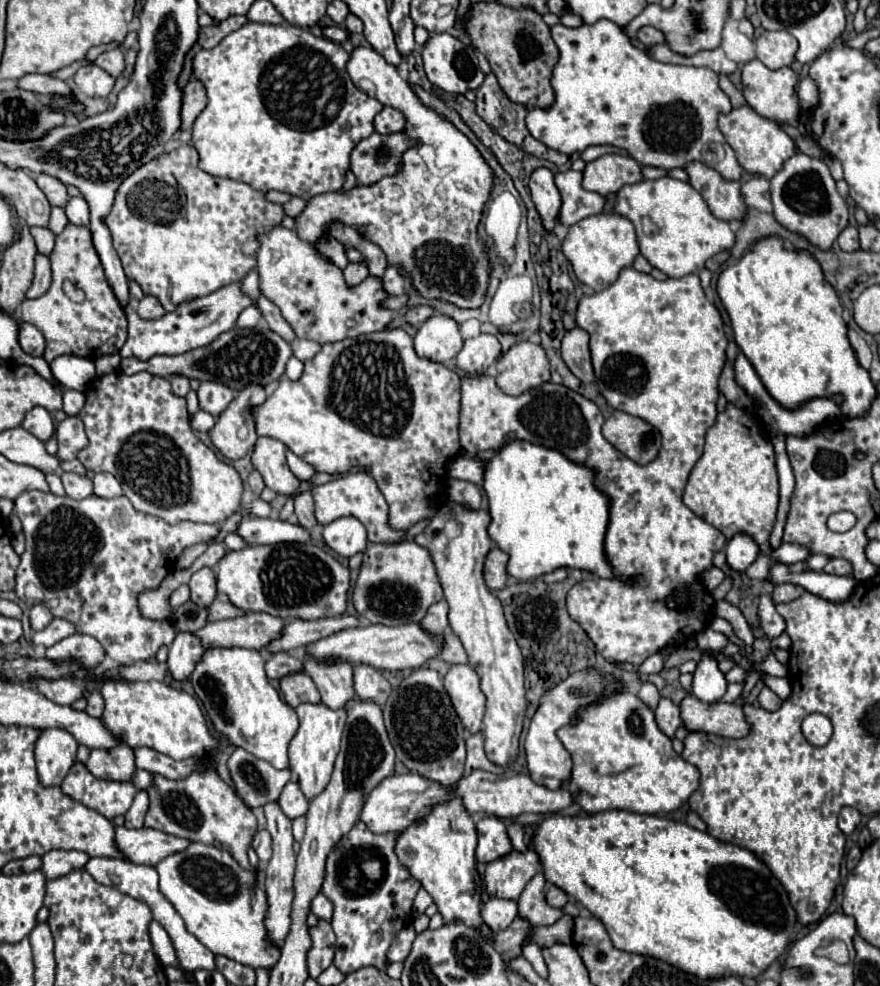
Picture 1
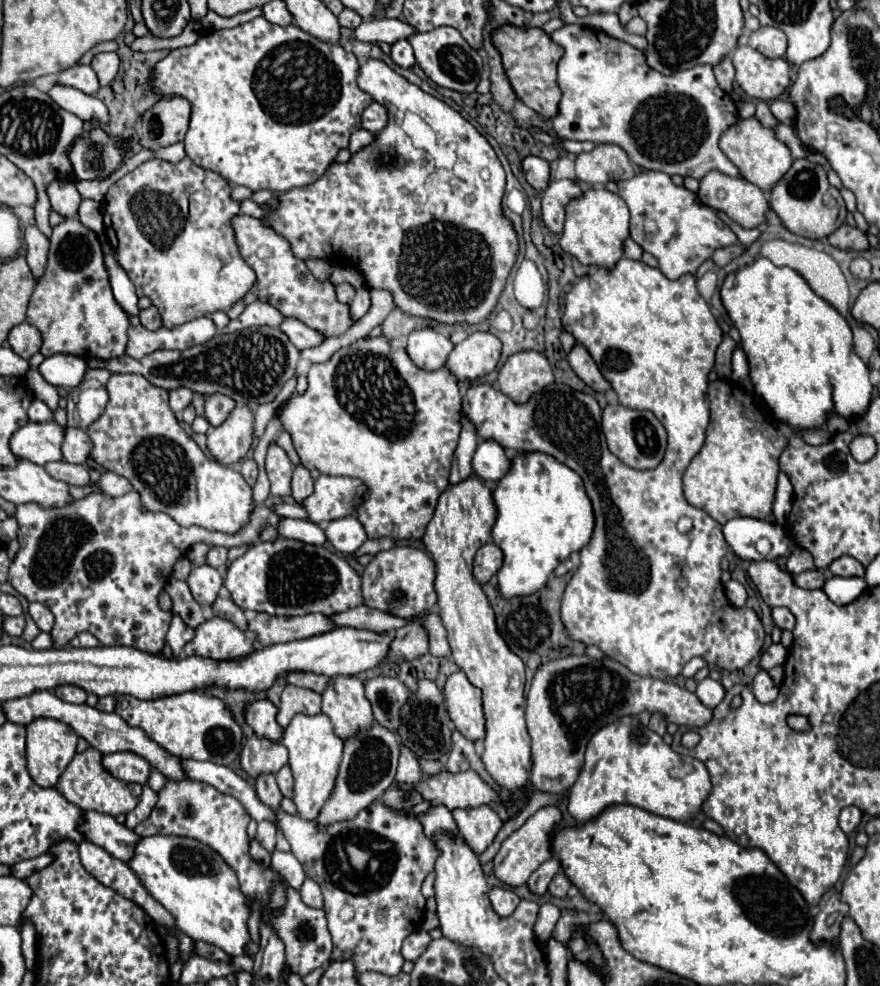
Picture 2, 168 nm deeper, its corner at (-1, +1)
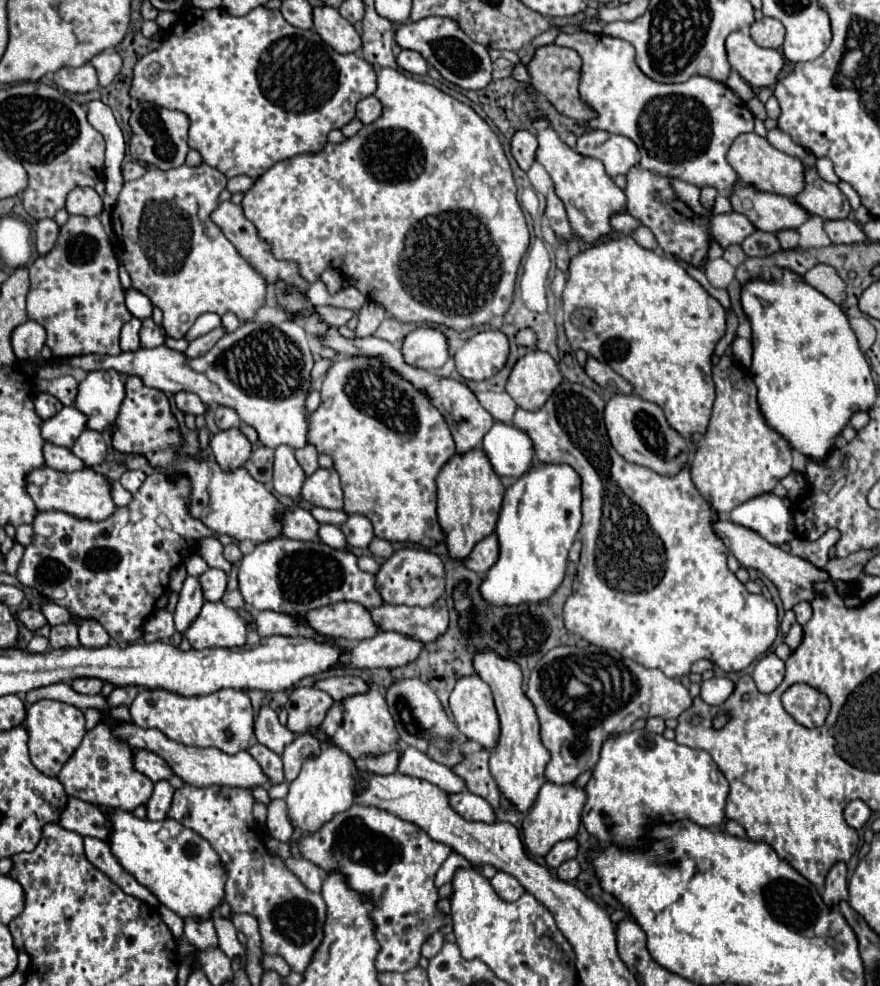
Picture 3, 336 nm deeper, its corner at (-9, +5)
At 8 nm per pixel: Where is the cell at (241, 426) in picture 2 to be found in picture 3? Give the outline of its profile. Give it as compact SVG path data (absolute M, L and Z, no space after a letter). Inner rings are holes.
M240 429L220 431L210 439L210 449L214 453L214 461L220 465L222 471L234 471L246 463L250 457L250 443L240 433Z

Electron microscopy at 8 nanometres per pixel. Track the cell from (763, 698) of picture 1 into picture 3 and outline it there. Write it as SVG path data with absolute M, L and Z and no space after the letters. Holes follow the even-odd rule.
M768 653L756 663L752 677L760 693L770 693L784 679L784 661L778 659L774 653Z

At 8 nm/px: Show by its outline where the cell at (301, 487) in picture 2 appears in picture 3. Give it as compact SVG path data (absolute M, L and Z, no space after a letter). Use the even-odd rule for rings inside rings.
M306 443L302 449L294 449L294 457L306 475L312 475L318 469L318 453L314 445Z

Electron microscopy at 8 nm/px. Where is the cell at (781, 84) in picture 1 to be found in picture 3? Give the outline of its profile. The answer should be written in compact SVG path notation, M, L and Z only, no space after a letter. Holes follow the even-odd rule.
M734 31L726 39L728 63L754 89L770 87L784 65L784 57L776 49L758 47L748 31Z

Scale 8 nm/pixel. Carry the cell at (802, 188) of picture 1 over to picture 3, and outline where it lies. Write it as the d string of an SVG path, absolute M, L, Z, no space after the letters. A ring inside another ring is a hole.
M806 169L806 187L796 197L796 203L810 215L818 215L822 219L846 219L850 213L846 195L838 189L838 185L820 179L816 169Z

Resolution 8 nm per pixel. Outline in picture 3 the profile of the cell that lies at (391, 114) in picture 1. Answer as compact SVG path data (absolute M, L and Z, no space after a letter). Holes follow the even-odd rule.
M370 95L370 97L364 97L358 105L356 105L356 117L362 121L362 123L372 123L376 121L376 117L380 117L382 113L382 105L380 101Z

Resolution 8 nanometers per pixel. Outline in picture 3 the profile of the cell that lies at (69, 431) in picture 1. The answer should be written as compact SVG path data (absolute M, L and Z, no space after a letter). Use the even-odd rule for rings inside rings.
M86 429L70 447L70 451L84 461L86 467L94 467L106 457L106 443L100 433Z

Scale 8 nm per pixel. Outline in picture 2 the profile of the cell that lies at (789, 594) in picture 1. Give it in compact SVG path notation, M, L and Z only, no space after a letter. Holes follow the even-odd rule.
M804 571L798 575L792 575L792 581L802 589L820 589L824 583L824 575L818 571Z

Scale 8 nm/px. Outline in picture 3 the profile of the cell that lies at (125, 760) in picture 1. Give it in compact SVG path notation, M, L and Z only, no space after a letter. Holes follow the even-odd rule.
M140 749L134 753L134 765L140 773L150 777L154 783L162 779L170 779L174 775L174 771L168 767L168 763L160 755L146 749Z

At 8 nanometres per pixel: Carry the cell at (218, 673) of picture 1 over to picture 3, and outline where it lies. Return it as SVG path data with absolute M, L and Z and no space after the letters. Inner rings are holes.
M206 601L184 635L194 649L236 647L246 643L246 623L222 601Z

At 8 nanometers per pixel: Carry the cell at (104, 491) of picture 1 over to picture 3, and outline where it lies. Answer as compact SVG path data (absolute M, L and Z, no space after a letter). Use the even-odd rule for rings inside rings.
M126 471L126 473L120 477L120 485L122 485L124 489L128 489L130 493L136 493L136 491L142 487L144 479L146 479L146 475L144 475L142 471Z

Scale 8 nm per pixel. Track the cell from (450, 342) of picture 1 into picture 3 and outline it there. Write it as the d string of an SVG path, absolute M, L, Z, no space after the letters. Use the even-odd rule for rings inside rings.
M418 327L404 337L402 355L408 365L434 371L448 359L448 341L438 329Z

